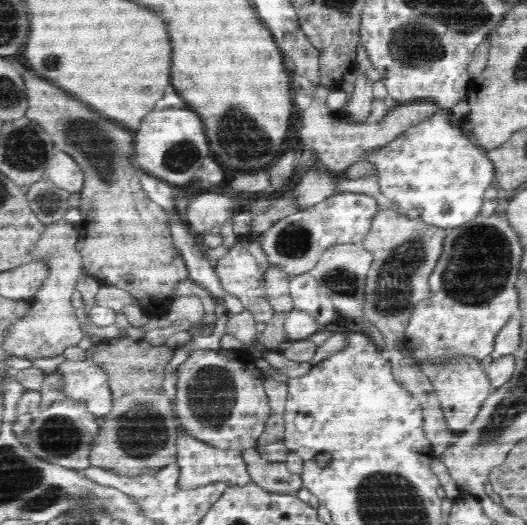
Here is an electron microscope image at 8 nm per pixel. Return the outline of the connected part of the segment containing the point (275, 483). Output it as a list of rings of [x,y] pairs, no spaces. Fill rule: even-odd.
[[[254,448],[243,450],[242,457],[250,480],[268,492],[296,493],[303,487],[301,475],[290,471],[285,462],[263,460]]]

